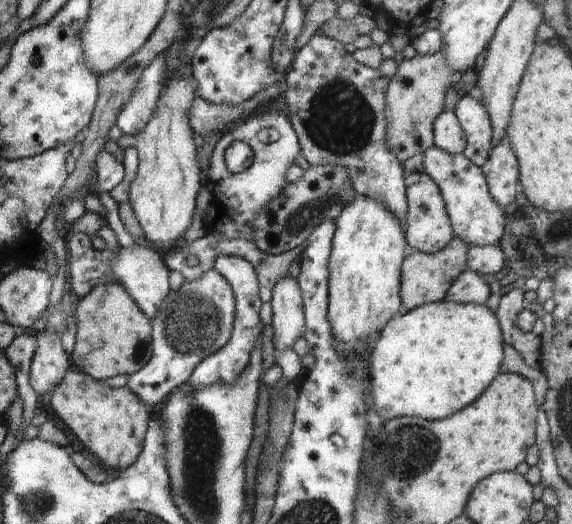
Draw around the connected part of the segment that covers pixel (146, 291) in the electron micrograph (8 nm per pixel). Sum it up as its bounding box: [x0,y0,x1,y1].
[112,243,170,319]

